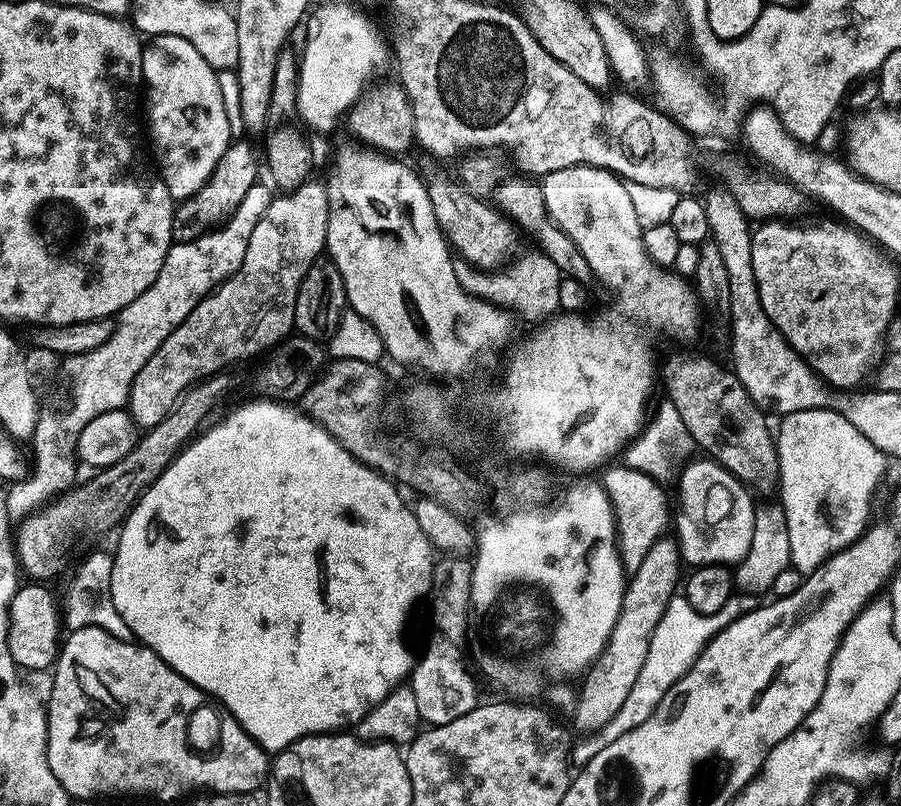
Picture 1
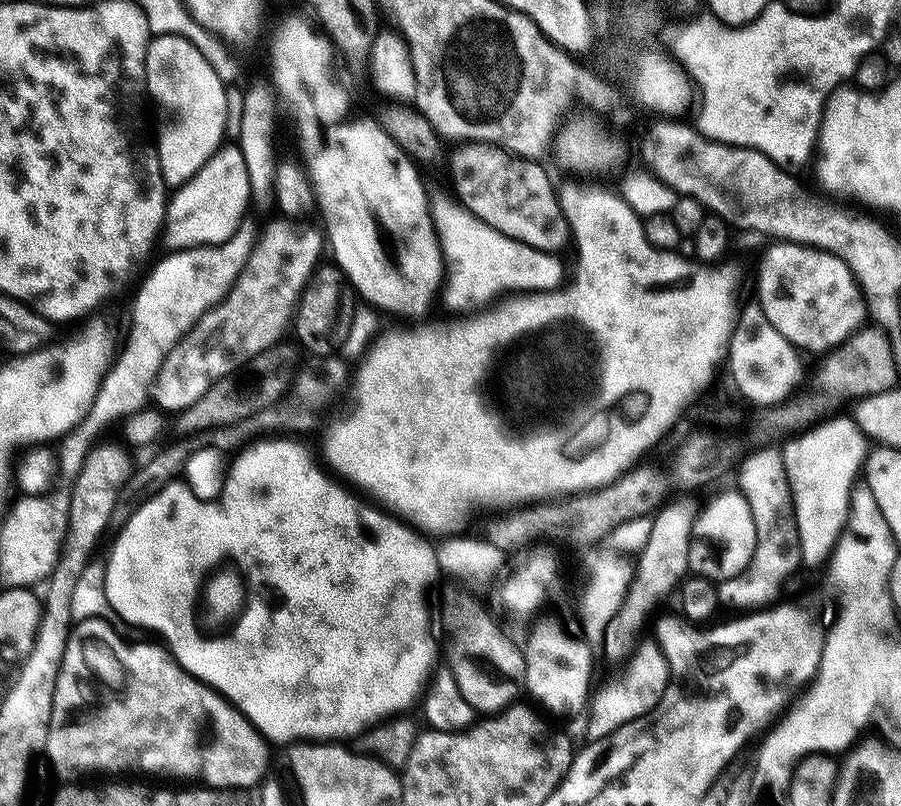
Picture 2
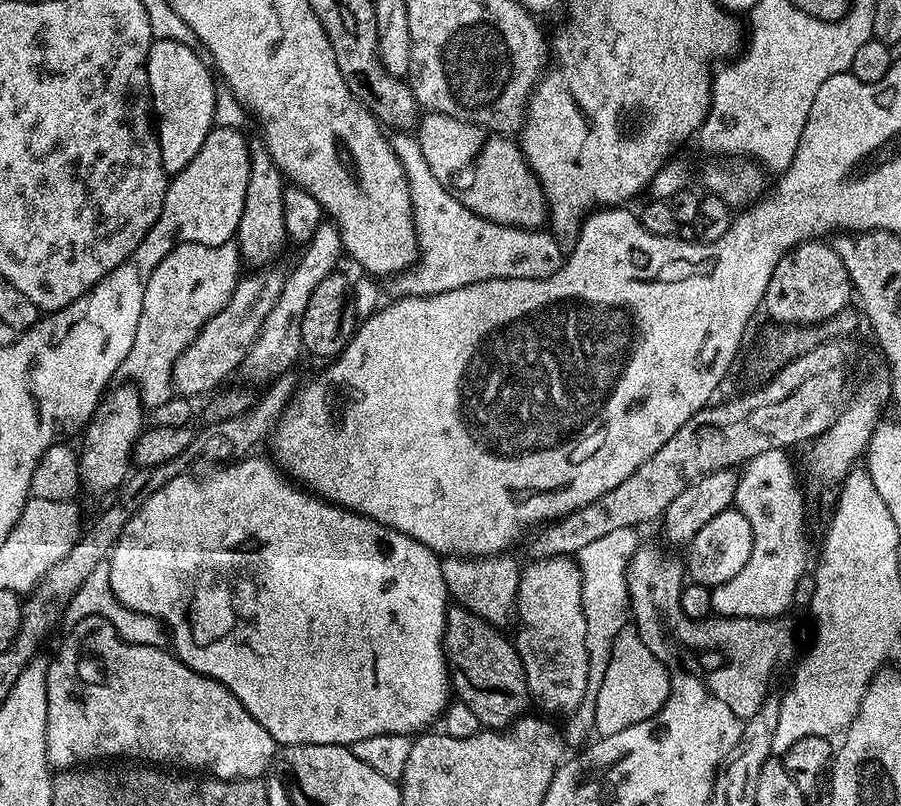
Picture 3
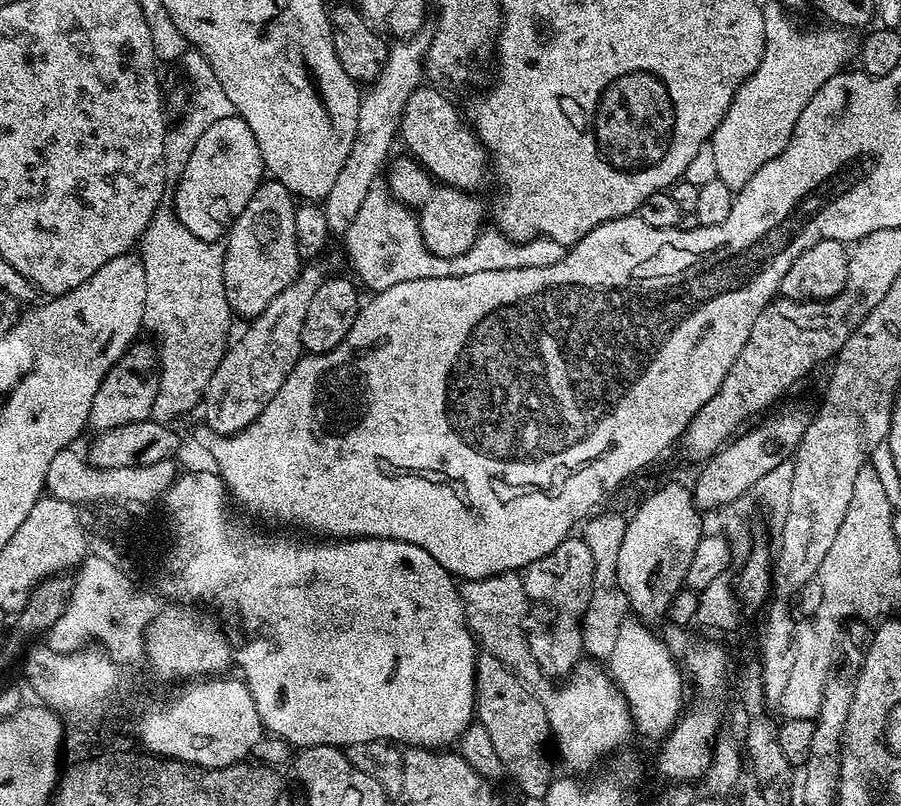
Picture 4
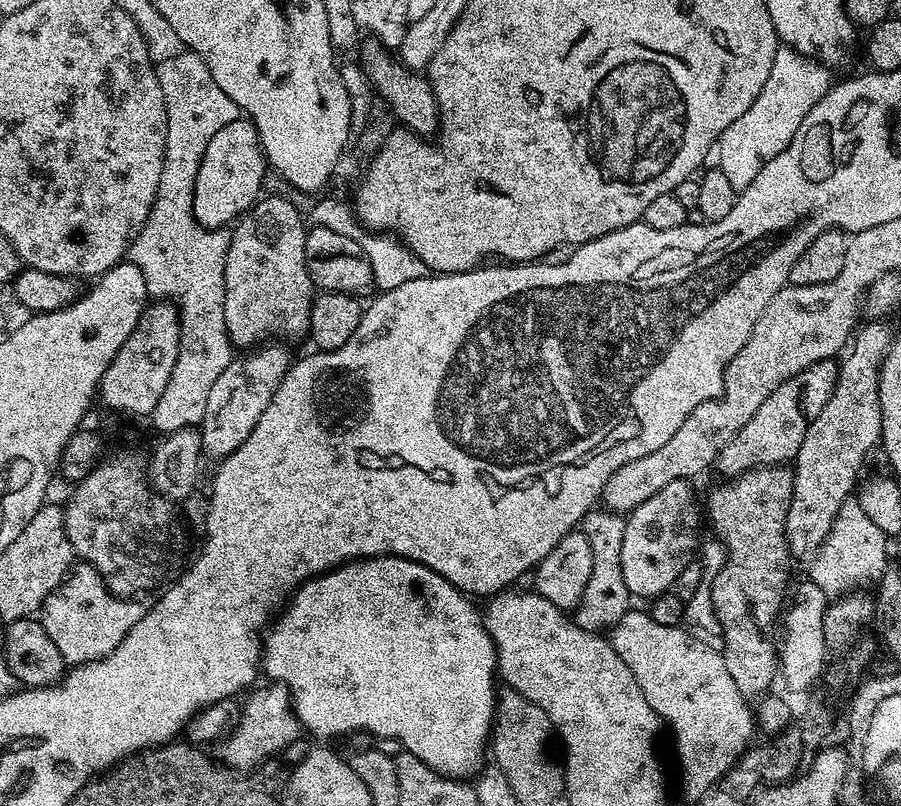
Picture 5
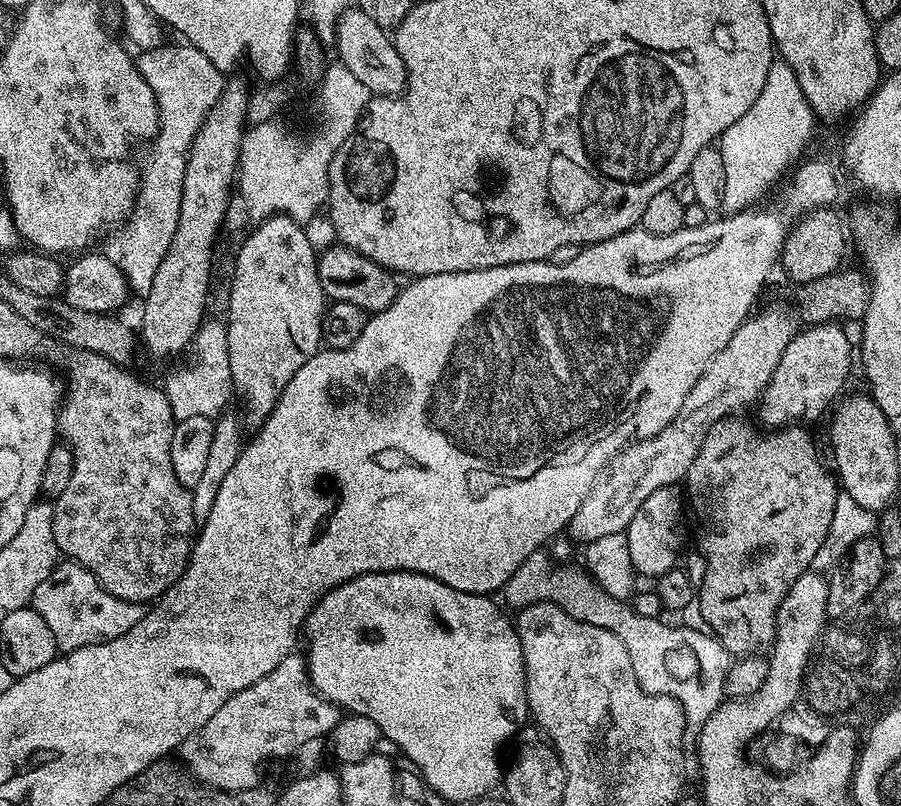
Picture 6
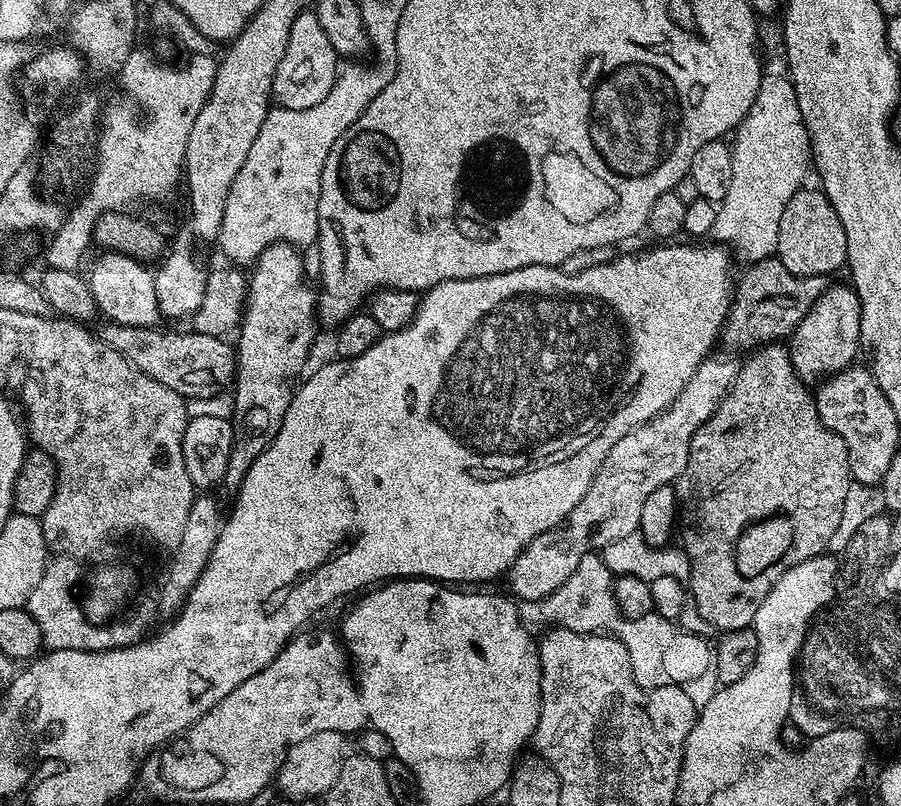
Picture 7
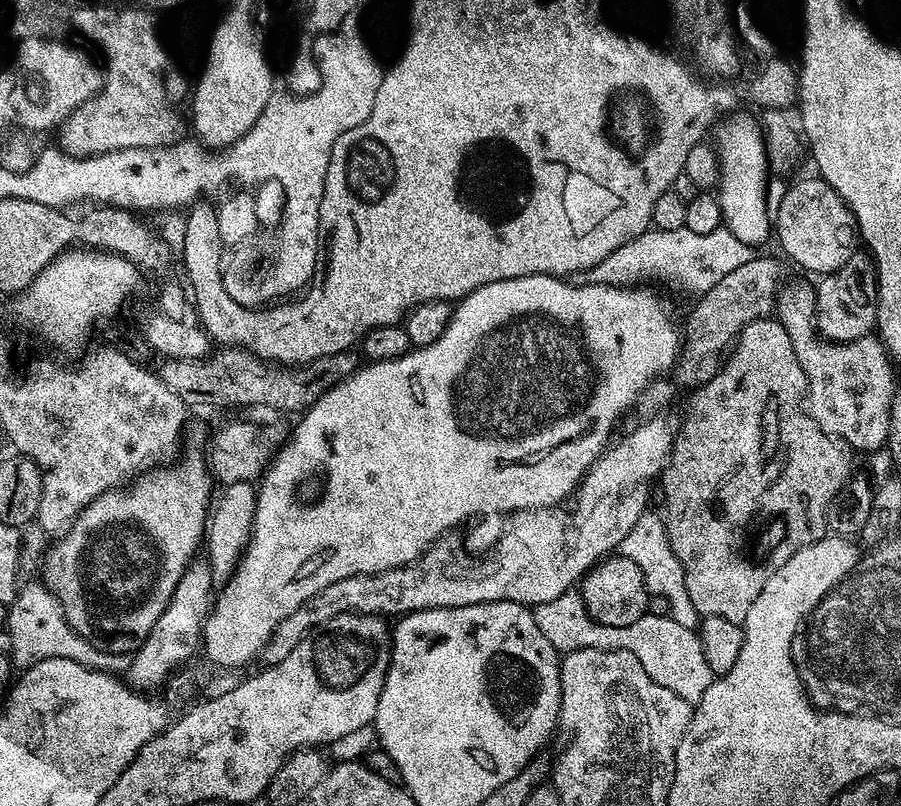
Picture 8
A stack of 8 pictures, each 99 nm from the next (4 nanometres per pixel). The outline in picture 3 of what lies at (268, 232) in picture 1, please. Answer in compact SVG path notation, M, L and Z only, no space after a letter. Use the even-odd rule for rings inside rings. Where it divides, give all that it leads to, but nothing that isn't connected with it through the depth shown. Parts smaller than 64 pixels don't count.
M264 266L249 272L252 272L249 276L244 274L237 279L236 289L230 294L226 306L222 306L214 318L207 320L190 346L186 346L174 362L172 387L181 397L195 398L203 392L219 389L227 381L224 379L241 367L262 330L262 322L266 322L266 314L274 310L274 302L278 302L278 294L282 294L285 273L280 273L276 266Z

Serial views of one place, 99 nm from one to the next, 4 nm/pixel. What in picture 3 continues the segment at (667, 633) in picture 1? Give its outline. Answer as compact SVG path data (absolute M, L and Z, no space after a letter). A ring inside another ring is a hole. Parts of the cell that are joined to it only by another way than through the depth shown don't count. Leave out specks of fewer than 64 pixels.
M625 627L616 637L610 666L606 666L606 678L602 678L602 686L596 695L595 735L601 737L618 734L620 728L650 718L666 702L669 679L667 667L649 650L646 642L642 642L635 627Z

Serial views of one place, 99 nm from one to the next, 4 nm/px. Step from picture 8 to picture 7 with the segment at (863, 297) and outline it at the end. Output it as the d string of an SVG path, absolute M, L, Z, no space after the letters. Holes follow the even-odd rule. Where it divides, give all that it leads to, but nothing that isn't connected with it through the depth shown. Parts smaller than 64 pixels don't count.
M833 283L810 306L806 318L798 322L798 326L792 331L786 347L792 365L797 376L804 382L810 380L819 381L827 378L833 372L840 372L849 367L856 356L856 352L861 351L860 346L860 299L855 288L847 283ZM845 284L845 285L844 285ZM820 376L820 377L819 377Z

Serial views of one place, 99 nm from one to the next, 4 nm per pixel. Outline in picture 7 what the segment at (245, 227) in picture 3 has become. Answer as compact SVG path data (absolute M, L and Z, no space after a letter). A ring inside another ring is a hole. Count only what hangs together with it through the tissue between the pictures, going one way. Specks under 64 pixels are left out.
M271 244L271 246L257 258L250 275L247 277L247 300L244 303L244 312L240 322L240 337L237 338L234 343L236 350L236 379L234 381L234 387L230 392L232 397L232 414L230 419L233 428L233 445L230 446L229 464L226 466L224 479L222 481L222 488L225 488L229 494L235 494L240 491L242 482L246 478L246 474L250 474L250 466L256 461L258 454L262 454L262 450L266 450L266 446L270 446L270 442L274 442L278 430L282 430L282 422L289 419L290 412L288 412L288 407L290 407L291 404L293 407L294 404L294 384L292 388L292 379L303 370L304 363L307 362L308 355L312 352L312 343L316 340L316 328L318 329L318 296L315 291L312 293L312 288L313 285L309 283L304 276L302 255L290 244Z

